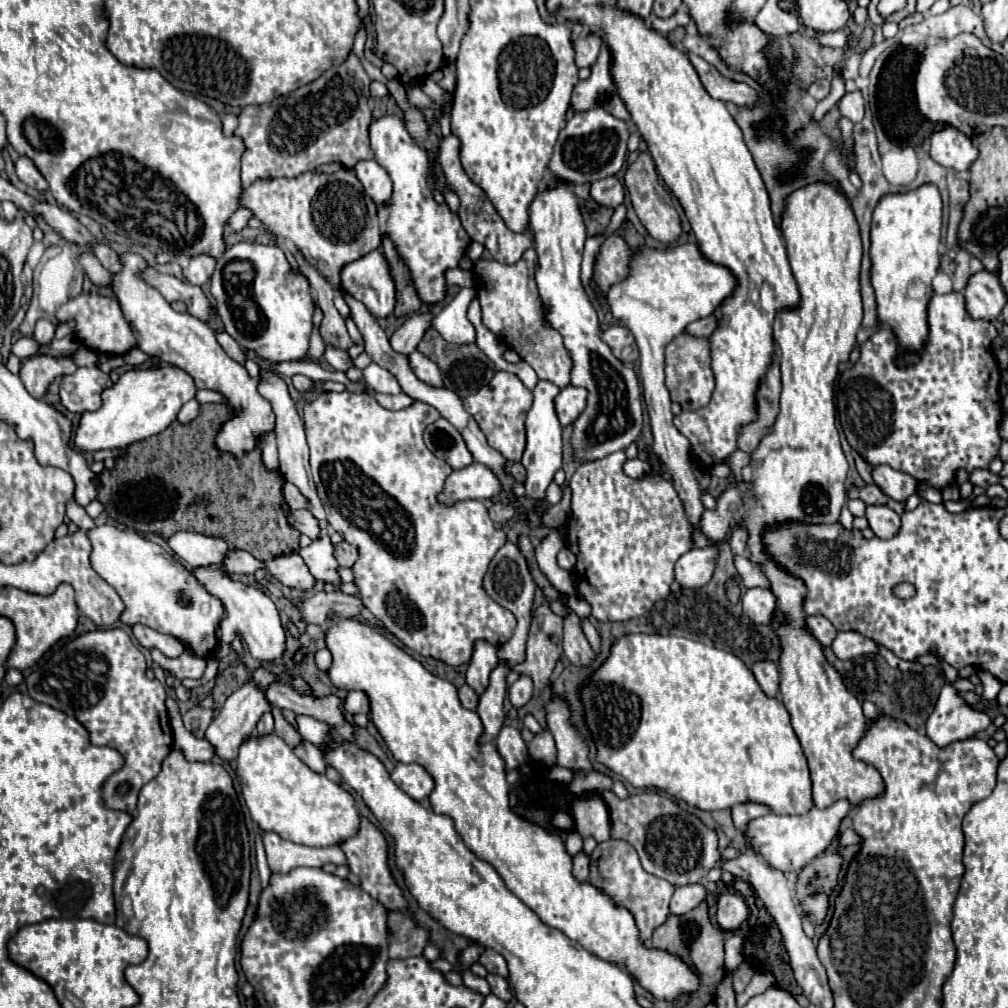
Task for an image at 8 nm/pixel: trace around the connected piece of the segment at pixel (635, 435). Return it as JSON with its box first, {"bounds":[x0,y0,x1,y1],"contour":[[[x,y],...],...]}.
{"bounds":[529,178,643,460],"contour":[[[551,178],[533,198],[529,206],[529,230],[533,236],[533,248],[537,252],[537,288],[543,296],[543,304],[549,308],[547,320],[553,330],[557,330],[563,336],[563,342],[573,358],[573,372],[571,372],[571,384],[583,386],[589,390],[587,408],[583,414],[573,422],[573,436],[571,444],[575,450],[575,456],[579,460],[599,460],[607,454],[613,454],[617,450],[625,450],[631,442],[639,440],[643,436],[643,408],[641,408],[641,388],[635,372],[627,366],[623,366],[613,354],[611,348],[601,340],[599,334],[599,322],[595,306],[591,304],[585,288],[581,286],[581,256],[583,256],[583,244],[585,244],[585,222],[579,212],[579,200],[573,190],[573,186],[565,180]]]}

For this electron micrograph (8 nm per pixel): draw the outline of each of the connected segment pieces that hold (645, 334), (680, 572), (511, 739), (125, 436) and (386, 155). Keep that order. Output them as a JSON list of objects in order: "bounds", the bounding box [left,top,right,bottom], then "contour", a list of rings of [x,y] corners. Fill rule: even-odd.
[{"bounds":[607,244,735,526],"contour":[[[685,244],[663,252],[655,248],[645,248],[643,254],[637,252],[631,260],[629,276],[623,282],[615,284],[607,294],[609,310],[615,318],[627,324],[641,350],[641,386],[647,404],[649,426],[655,438],[653,452],[659,454],[659,458],[669,468],[673,486],[685,502],[685,512],[693,526],[697,526],[703,512],[703,506],[699,502],[701,490],[689,468],[691,460],[687,454],[690,452],[690,443],[673,424],[669,390],[663,384],[663,350],[677,334],[683,332],[687,324],[711,316],[715,308],[719,308],[719,304],[723,304],[723,300],[727,300],[727,296],[735,292],[735,284],[735,274],[729,268],[707,260],[697,244]]]},{"bounds":[675,548,719,588],"contour":[[[693,548],[675,564],[675,580],[683,588],[701,588],[707,584],[717,568],[719,548]]]},{"bounds":[495,726,527,770],"contour":[[[503,726],[499,736],[495,738],[495,744],[497,744],[497,750],[499,750],[501,758],[505,760],[507,770],[519,768],[525,762],[525,758],[527,758],[527,744],[523,742],[523,738],[521,738],[517,728]]]},{"bounds":[73,366,197,452],"contour":[[[175,366],[127,370],[111,388],[103,390],[103,406],[97,412],[81,414],[73,442],[83,452],[127,448],[133,442],[163,432],[175,420],[181,406],[195,398],[195,392],[197,388],[191,376]]]},{"bounds":[369,114,471,304],"contour":[[[385,114],[371,122],[369,128],[371,148],[375,160],[387,170],[393,182],[391,202],[385,206],[389,218],[385,222],[387,236],[395,242],[397,250],[409,264],[411,278],[417,286],[419,298],[425,304],[435,304],[445,296],[445,270],[455,268],[465,256],[471,238],[459,222],[459,216],[453,214],[445,204],[433,200],[431,188],[427,184],[427,154],[409,138],[409,132],[403,126],[403,120],[395,114]]]}]

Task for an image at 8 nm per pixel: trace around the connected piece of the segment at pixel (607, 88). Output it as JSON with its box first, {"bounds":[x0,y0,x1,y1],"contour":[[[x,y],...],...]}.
{"bounds":[571,44,615,112],"contour":[[[603,44],[597,62],[591,66],[591,76],[587,80],[581,80],[573,90],[573,98],[571,98],[573,110],[577,112],[589,110],[597,104],[597,100],[603,100],[615,90],[613,80],[609,76],[609,66],[611,66],[611,56],[607,46]]]}

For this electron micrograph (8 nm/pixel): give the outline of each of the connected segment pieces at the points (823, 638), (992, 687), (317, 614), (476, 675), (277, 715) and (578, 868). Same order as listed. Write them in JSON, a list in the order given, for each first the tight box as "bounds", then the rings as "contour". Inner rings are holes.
[{"bounds":[805,616,837,646],"contour":[[[807,616],[805,622],[807,622],[807,630],[809,630],[823,646],[831,646],[837,630],[835,630],[835,626],[833,626],[827,618],[823,618],[823,616]]]},{"bounds":[975,672,1001,710],"contour":[[[981,672],[981,682],[983,682],[983,702],[979,706],[975,706],[977,710],[985,710],[987,706],[991,706],[991,700],[995,700],[995,696],[1001,690],[1001,682],[995,680],[995,676],[991,676],[989,672]]]},{"bounds":[301,590,365,624],"contour":[[[321,590],[303,602],[301,614],[305,622],[327,624],[333,618],[355,618],[361,614],[363,608],[365,604],[357,596]]]},{"bounds":[465,640,497,694],"contour":[[[477,640],[473,646],[473,654],[465,672],[467,684],[481,694],[487,688],[489,682],[489,672],[497,666],[497,648],[487,644],[485,640]]]},{"bounds":[271,708,301,748],"contour":[[[273,708],[271,714],[273,714],[273,718],[275,718],[275,734],[277,734],[279,738],[283,738],[291,748],[297,746],[297,744],[301,742],[301,736],[299,736],[299,732],[285,720],[281,708]]]},{"bounds":[573,852,589,880],"contour":[[[585,852],[575,854],[575,858],[573,858],[573,874],[579,880],[587,880],[587,876],[589,876],[589,854],[585,854]]]}]

